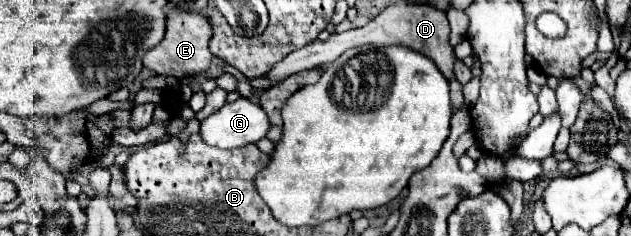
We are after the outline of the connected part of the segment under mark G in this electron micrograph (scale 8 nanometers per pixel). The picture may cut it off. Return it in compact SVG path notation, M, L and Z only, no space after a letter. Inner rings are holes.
M237 98L205 118L201 122L199 136L209 146L239 148L265 138L269 128L271 124L267 114L259 104L253 104L247 98Z

